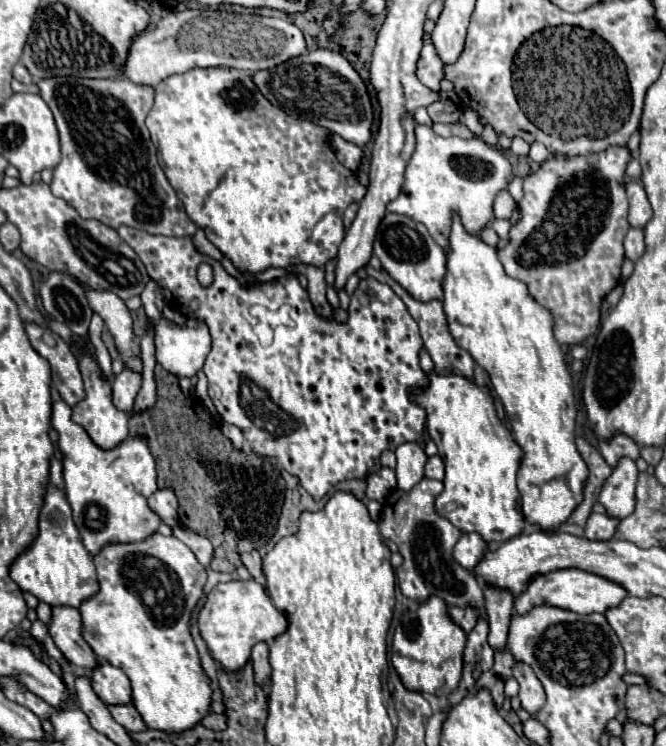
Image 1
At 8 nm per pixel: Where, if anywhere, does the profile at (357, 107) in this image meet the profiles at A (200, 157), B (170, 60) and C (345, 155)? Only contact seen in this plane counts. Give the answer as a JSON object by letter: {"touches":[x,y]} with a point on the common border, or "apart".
{"A":{"touches":[283,109]},"B":{"touches":[280,64]},"C":{"touches":[348,141]}}

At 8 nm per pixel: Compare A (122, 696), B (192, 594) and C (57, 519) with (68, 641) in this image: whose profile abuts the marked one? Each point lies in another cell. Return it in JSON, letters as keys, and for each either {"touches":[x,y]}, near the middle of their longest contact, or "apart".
{"A":{"touches":[94,668]},"B":{"touches":[85,639]},"C":{"touches":[66,605]}}

